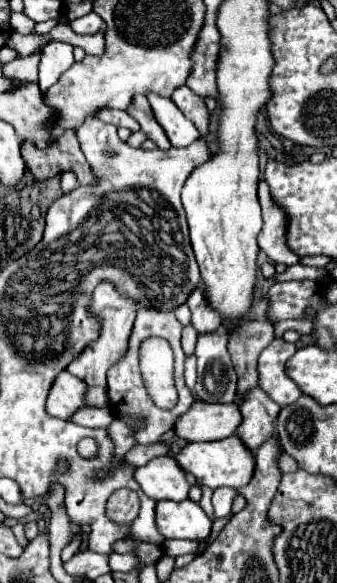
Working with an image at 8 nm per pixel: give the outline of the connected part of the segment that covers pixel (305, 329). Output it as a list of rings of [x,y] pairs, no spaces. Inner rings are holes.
[[[309,319],[303,320],[284,320],[276,323],[276,337],[280,337],[285,331],[293,329],[300,332],[302,335],[309,334],[313,330],[312,321]]]

